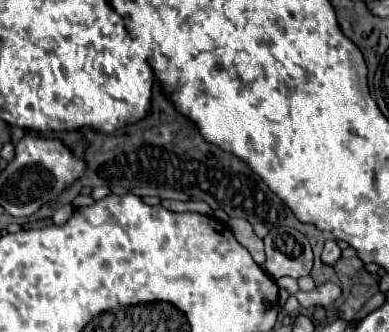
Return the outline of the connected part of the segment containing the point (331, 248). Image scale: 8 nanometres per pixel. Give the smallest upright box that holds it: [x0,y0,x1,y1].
[321,238,341,266]

